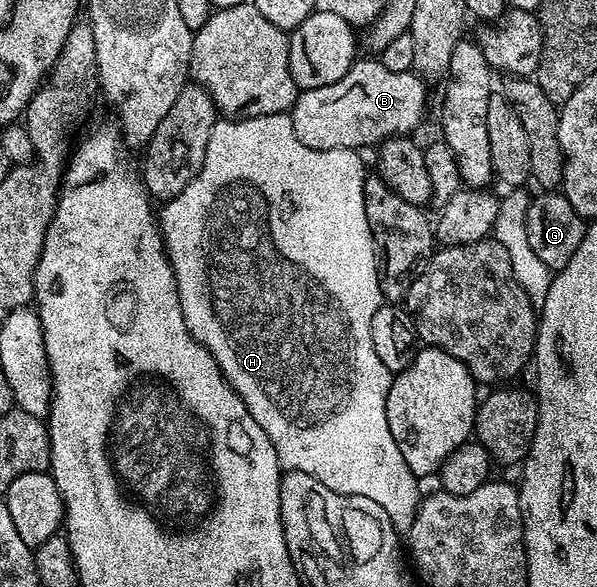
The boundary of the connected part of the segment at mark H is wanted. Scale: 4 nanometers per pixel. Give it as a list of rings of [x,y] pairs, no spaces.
[[[287,113],[252,119],[223,117],[213,125],[213,133],[209,133],[205,161],[197,177],[193,177],[193,181],[189,181],[189,185],[185,185],[177,197],[162,204],[163,211],[161,207],[158,220],[163,232],[163,244],[167,247],[167,259],[171,262],[177,281],[185,325],[191,336],[202,343],[203,348],[217,361],[228,385],[239,394],[241,401],[245,401],[253,421],[265,429],[265,437],[269,437],[277,453],[280,468],[309,473],[309,477],[317,477],[321,485],[329,485],[329,489],[342,495],[360,495],[369,497],[369,501],[377,501],[377,505],[389,513],[389,521],[393,521],[395,530],[406,533],[413,525],[421,499],[415,496],[417,477],[409,465],[405,465],[405,457],[401,457],[401,449],[397,449],[397,441],[393,441],[393,433],[389,433],[389,421],[385,415],[385,401],[393,373],[385,369],[381,357],[377,357],[377,349],[373,349],[373,313],[384,306],[385,300],[378,281],[375,239],[371,236],[371,226],[365,217],[365,170],[359,155],[362,154],[350,147],[318,151],[309,149],[309,145],[301,145],[301,141],[297,141],[297,133],[293,133],[293,121]]]

